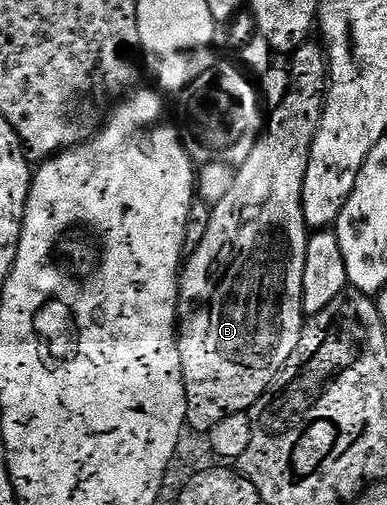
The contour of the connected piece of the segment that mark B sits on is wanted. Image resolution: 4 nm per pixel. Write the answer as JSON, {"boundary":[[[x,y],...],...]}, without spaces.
{"boundary":[[[305,43],[291,54],[290,72],[292,75],[292,86],[282,99],[282,103],[277,109],[271,110],[267,114],[260,130],[260,138],[254,143],[254,151],[246,155],[246,159],[238,166],[234,188],[231,189],[222,203],[212,206],[210,215],[210,227],[206,231],[206,236],[202,238],[202,243],[198,246],[198,251],[187,254],[182,265],[180,274],[180,307],[178,310],[178,336],[180,338],[180,354],[184,363],[184,384],[188,387],[188,404],[190,406],[190,425],[193,430],[207,431],[214,428],[222,419],[226,419],[235,413],[249,412],[252,404],[267,391],[268,388],[277,384],[280,372],[286,367],[290,355],[294,355],[294,347],[298,347],[298,339],[302,335],[306,324],[306,314],[304,312],[304,287],[303,279],[306,275],[306,247],[310,230],[304,218],[304,204],[302,203],[302,191],[304,190],[304,180],[306,179],[306,167],[310,159],[312,144],[316,138],[316,132],[320,126],[320,120],[324,114],[324,102],[328,95],[330,84],[329,51],[323,44]]]}

